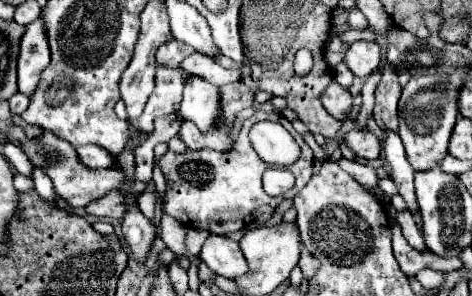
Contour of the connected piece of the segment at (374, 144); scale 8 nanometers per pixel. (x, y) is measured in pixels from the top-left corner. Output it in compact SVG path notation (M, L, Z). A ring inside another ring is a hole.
M351 129L343 137L345 137L345 143L355 151L355 155L359 159L365 159L365 161L379 159L379 155L381 155L381 141L371 131Z

